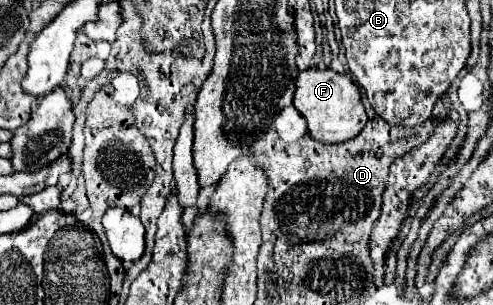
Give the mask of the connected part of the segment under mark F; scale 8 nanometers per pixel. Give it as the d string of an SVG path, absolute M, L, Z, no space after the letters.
M331 69L301 71L299 77L295 79L293 105L307 119L307 127L309 127L311 137L315 141L323 141L323 143L349 141L367 123L367 113L365 113L365 107L361 103L359 87L353 83L353 79L349 75L341 75L341 73L335 73Z

